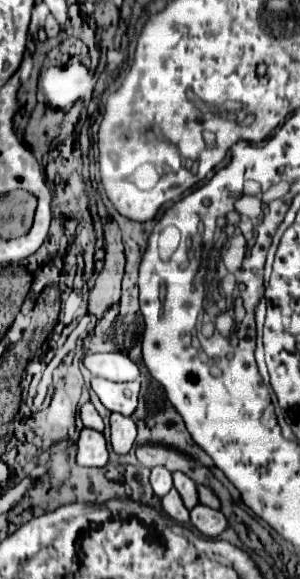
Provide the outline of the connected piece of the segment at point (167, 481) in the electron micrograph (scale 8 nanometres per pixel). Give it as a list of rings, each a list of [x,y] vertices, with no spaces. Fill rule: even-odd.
[[[163,467],[151,469],[151,485],[153,485],[153,491],[155,491],[159,497],[167,495],[167,493],[173,489],[171,471],[167,471],[167,469],[163,469]]]

